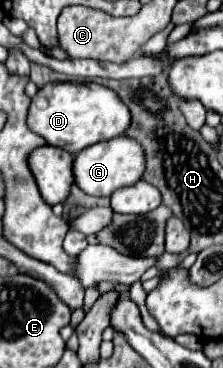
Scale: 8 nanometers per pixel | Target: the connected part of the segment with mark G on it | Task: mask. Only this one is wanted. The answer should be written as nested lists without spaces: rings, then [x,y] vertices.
[[[125,135],[87,147],[85,151],[77,153],[73,159],[75,185],[83,189],[87,195],[95,195],[95,197],[111,197],[115,189],[127,187],[139,181],[143,171],[145,171],[145,155],[141,151],[141,145]]]

